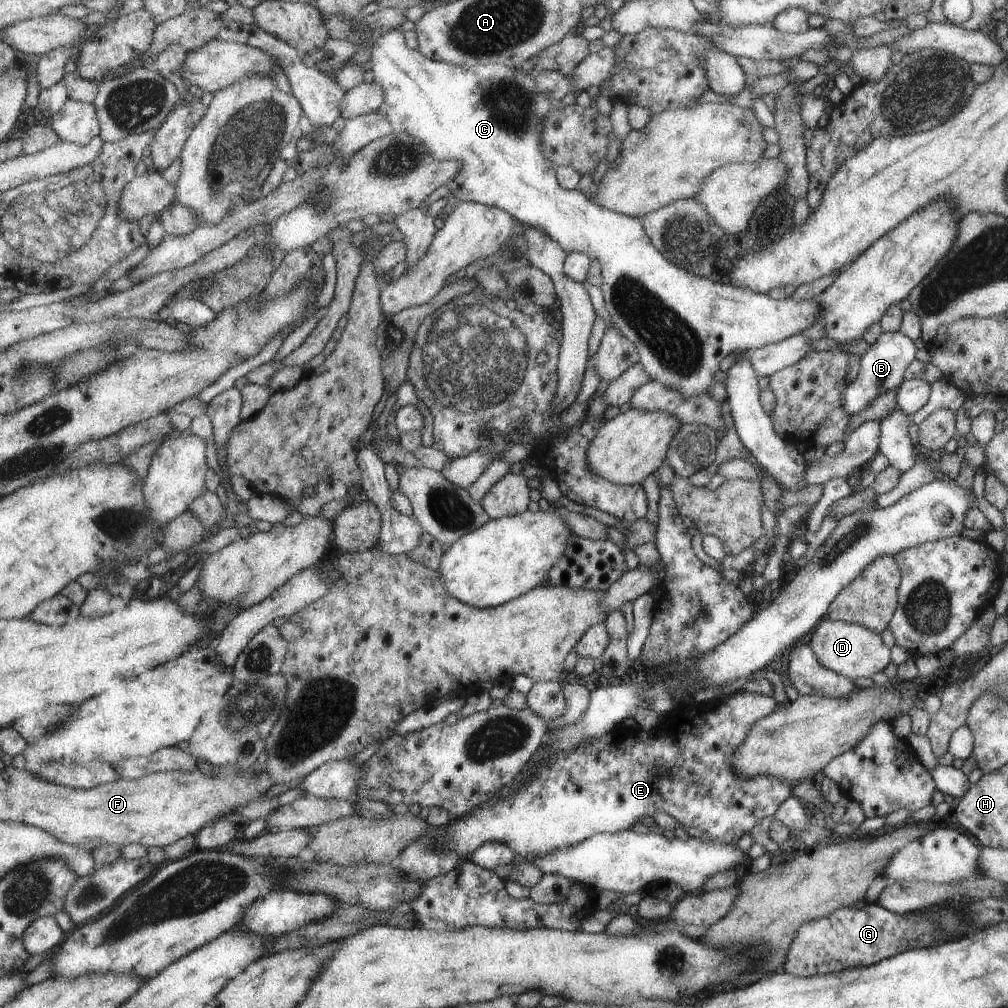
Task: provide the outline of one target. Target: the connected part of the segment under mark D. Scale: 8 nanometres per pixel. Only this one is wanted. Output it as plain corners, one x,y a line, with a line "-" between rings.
823,617
812,632
808,644
819,664
851,680
860,677
869,678
871,674
883,670
889,664
889,648
881,642
879,634
858,624
832,621

